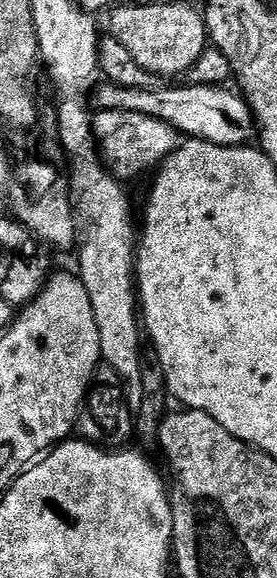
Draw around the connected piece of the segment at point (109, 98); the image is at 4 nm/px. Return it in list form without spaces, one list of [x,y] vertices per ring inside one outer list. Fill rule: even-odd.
[[[102,84],[97,87],[98,110],[127,110],[128,112],[140,112],[144,116],[152,116],[164,124],[168,124],[172,129],[178,131],[179,135],[190,140],[200,142],[211,142],[217,146],[245,146],[255,137],[256,127],[254,125],[254,113],[250,110],[250,105],[241,93],[222,86],[192,86],[181,84],[164,84],[155,90],[141,90],[140,88],[124,88],[113,84]]]

